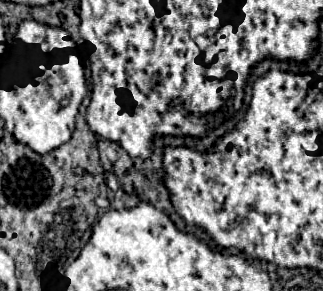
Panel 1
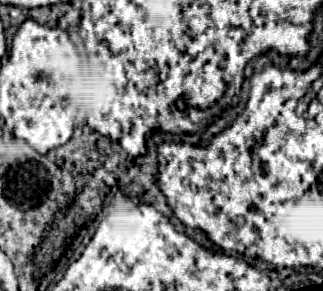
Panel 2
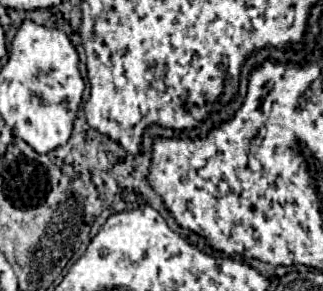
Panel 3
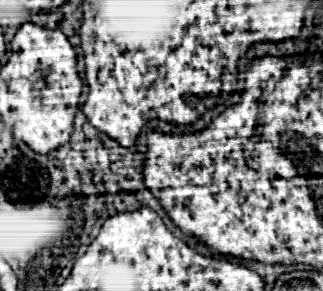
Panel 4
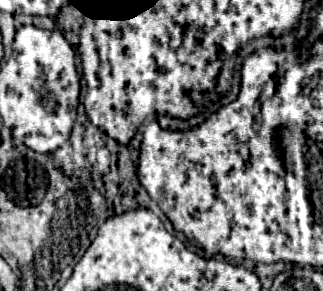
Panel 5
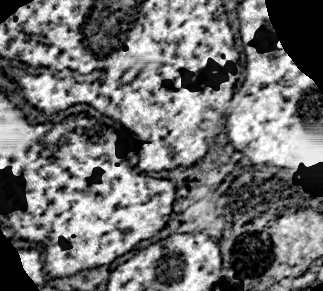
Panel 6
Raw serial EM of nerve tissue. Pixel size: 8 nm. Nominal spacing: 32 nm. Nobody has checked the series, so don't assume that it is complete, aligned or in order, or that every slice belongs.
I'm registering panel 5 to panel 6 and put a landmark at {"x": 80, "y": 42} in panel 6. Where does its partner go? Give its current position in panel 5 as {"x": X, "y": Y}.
{"x": 290, "y": 117}

